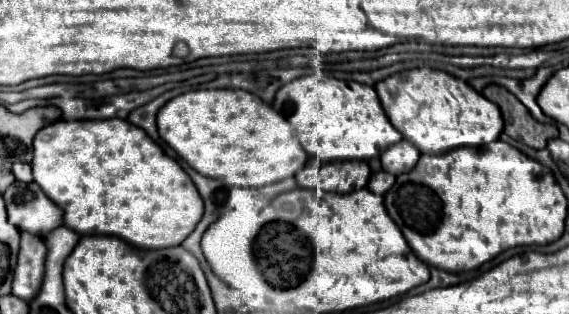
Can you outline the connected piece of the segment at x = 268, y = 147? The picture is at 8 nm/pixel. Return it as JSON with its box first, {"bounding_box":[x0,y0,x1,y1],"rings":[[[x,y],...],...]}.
{"bounding_box":[157,89,309,187],"rings":[[[203,89],[171,99],[157,117],[161,139],[197,173],[215,179],[239,177],[233,185],[263,187],[293,177],[309,161],[293,127],[269,103],[243,89]]]}

